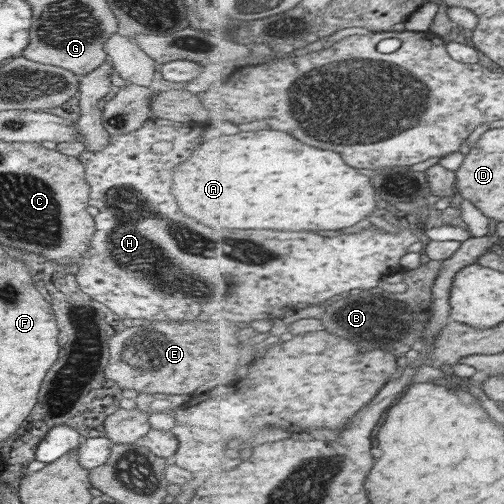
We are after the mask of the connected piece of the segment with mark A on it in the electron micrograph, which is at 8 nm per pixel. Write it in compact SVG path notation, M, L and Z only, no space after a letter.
M279 130L241 132L237 136L217 136L199 144L191 156L173 168L171 192L177 206L189 218L209 228L249 230L249 228L275 228L275 230L341 230L359 224L379 207L377 190L371 176L359 174L355 167L347 166L339 152L321 150L299 142L291 134Z

